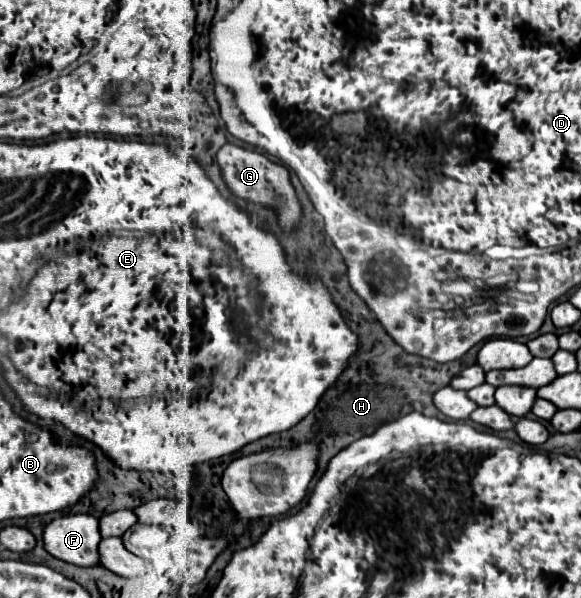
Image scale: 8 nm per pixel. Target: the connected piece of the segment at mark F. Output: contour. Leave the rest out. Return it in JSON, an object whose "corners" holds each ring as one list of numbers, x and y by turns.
{"corners":[[65,514,49,522,43,530,45,550,75,566,97,566,97,546,101,542,99,520,91,514]]}

